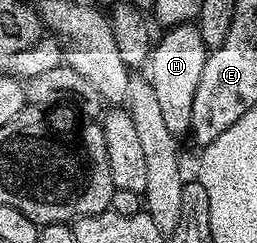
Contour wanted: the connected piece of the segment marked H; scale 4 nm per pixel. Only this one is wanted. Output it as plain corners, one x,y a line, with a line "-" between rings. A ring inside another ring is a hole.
195,22
180,23
177,27
167,28
164,36
155,40
146,64
146,78
154,89
159,102
160,112
170,133
177,137
187,136
190,132
190,113
194,110
194,93
198,90
198,80
202,68
206,66
209,48
202,41
202,33

